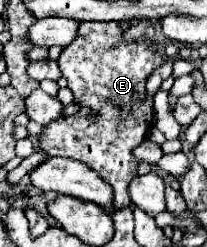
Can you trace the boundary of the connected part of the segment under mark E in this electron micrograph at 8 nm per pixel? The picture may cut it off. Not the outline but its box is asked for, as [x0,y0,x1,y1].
[39,23,163,211]

